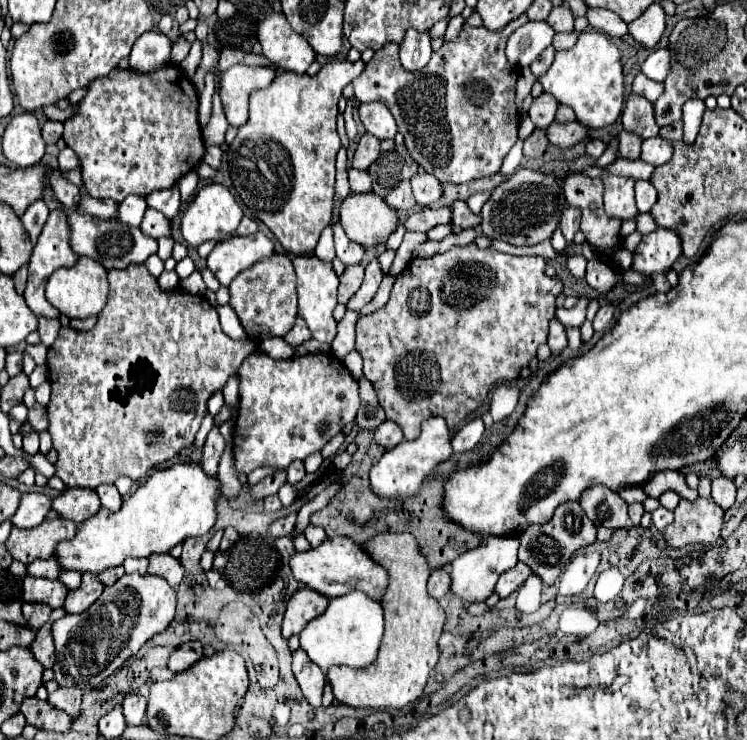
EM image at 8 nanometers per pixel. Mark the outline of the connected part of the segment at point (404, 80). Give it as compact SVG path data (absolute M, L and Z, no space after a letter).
M523 14L519 20L505 26L501 34L491 34L485 26L471 28L463 26L461 36L455 42L445 42L433 58L429 66L421 72L407 72L399 62L399 50L395 44L383 46L377 50L365 70L351 82L355 88L355 98L359 102L383 102L397 126L405 136L405 146L411 158L421 164L427 174L433 174L441 182L451 184L467 184L485 176L493 176L499 172L503 158L511 150L517 140L517 110L515 110L515 82L519 78L519 70L511 66L505 58L505 42L515 32L515 28L527 24L529 18Z

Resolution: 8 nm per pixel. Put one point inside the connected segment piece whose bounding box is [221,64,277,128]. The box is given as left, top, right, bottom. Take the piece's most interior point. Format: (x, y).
(236, 85)

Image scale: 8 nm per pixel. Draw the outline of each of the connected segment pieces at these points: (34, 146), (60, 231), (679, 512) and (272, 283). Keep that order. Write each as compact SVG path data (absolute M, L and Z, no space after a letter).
M33 114L13 116L3 134L3 154L13 166L19 168L29 168L41 162L45 144L39 122Z
M53 210L43 226L43 232L33 248L33 254L31 254L31 262L29 262L29 280L27 280L27 288L25 288L25 302L27 306L37 314L37 316L43 316L43 318L59 318L59 310L55 306L51 306L51 302L45 298L45 284L49 280L49 276L59 270L59 268L71 268L75 266L75 262L79 260L79 256L73 252L71 248L71 228L69 228L69 222L67 222L67 216L63 210Z
M697 498L697 502L681 500L675 508L675 520L663 532L665 540L673 548L683 548L687 544L715 544L721 526L723 510L711 498Z
M275 254L271 262L259 262L251 270L239 274L235 282L229 284L231 308L237 312L241 326L247 336L255 342L263 342L273 336L285 336L297 318L297 294L295 294L295 272L287 256Z

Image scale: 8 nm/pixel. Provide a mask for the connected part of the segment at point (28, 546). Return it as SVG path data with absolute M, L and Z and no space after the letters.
M55 518L31 530L19 530L17 526L13 526L5 546L15 560L29 564L33 560L53 558L57 544L63 540L75 538L75 534L77 534L75 522L63 522Z

